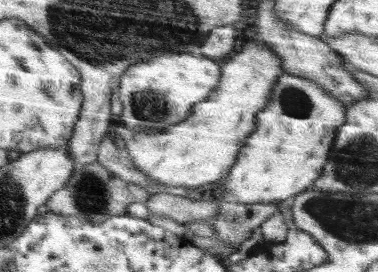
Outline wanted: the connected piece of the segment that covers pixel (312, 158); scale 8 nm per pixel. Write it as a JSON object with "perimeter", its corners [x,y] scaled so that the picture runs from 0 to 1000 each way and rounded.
{"perimeter":[[[772,272],[738,276],[709,382],[677,423],[675,478],[590,654],[593,735],[632,750],[722,746],[823,688],[868,588],[892,471],[913,452],[915,397],[825,298]]]}

